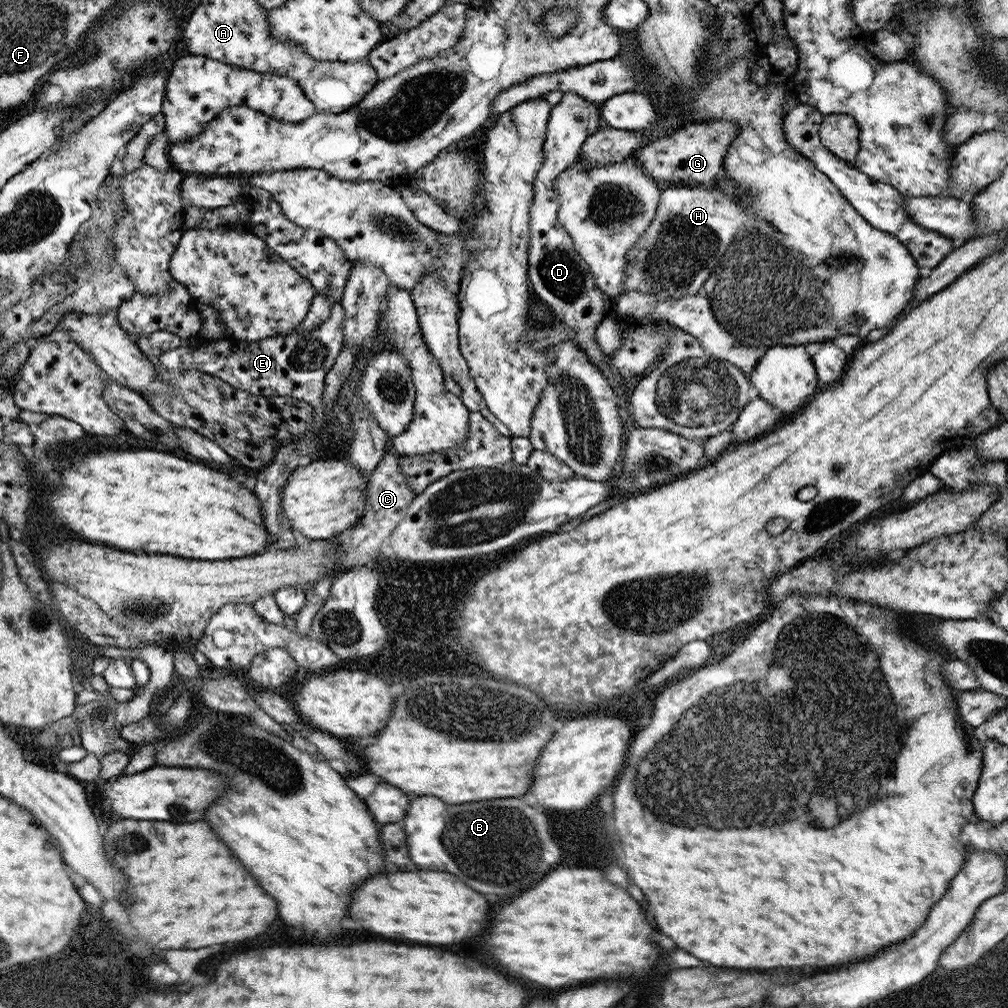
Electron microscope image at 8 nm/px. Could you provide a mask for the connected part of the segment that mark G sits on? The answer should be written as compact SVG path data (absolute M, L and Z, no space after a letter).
M692 122L671 135L656 138L640 147L632 154L632 158L645 175L653 178L661 188L676 184L708 189L715 186L715 178L722 176L720 168L723 167L723 156L738 133L739 126L735 122Z

